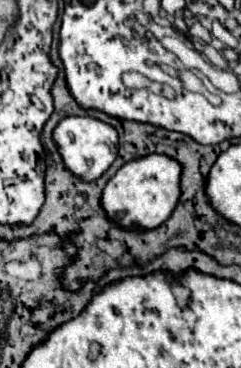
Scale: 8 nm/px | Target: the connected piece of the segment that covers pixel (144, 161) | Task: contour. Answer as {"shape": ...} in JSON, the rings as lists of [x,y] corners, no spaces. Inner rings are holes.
{"shape":[[[160,153],[144,155],[140,159],[134,159],[132,163],[124,163],[124,167],[116,171],[116,175],[104,187],[102,207],[106,209],[108,217],[116,219],[122,227],[154,229],[172,215],[182,193],[180,177],[182,177],[182,167],[176,159]]]}

